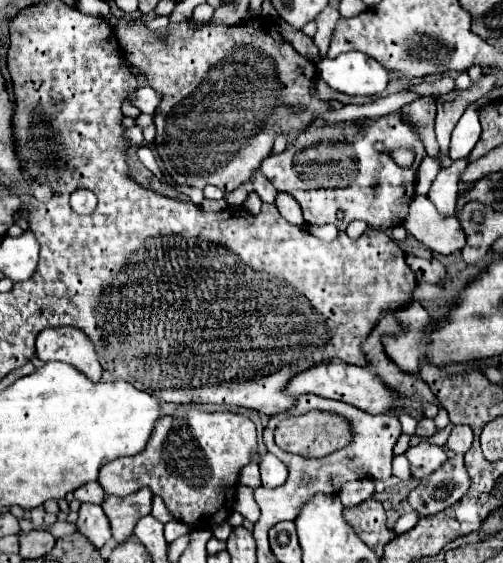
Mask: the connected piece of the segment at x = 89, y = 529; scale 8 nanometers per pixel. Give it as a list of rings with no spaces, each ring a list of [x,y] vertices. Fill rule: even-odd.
[[[82,503],[78,511],[78,521],[76,521],[78,531],[82,531],[94,547],[102,547],[112,535],[110,535],[110,523],[102,511],[100,505],[96,503]]]

